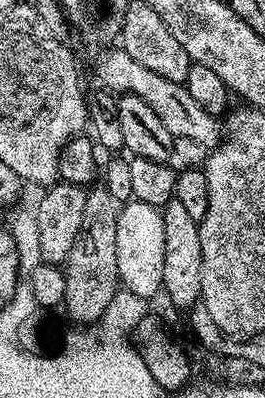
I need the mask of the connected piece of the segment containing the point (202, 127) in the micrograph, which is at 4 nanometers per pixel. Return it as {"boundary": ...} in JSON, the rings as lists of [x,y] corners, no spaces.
{"boundary":[[[109,47],[106,49],[109,50],[97,61],[97,77],[102,81],[100,84],[106,90],[117,95],[130,93],[141,97],[143,103],[147,103],[147,107],[151,107],[151,111],[159,115],[159,119],[165,124],[167,131],[171,131],[173,138],[195,139],[195,143],[203,143],[206,147],[216,147],[221,144],[223,140],[222,122],[207,111],[203,111],[203,107],[199,107],[199,103],[191,99],[191,95],[182,82],[163,79],[163,75],[155,75],[155,71],[150,71],[147,67],[135,63],[135,59],[131,59],[131,55],[127,55],[127,51],[123,48]]]}

